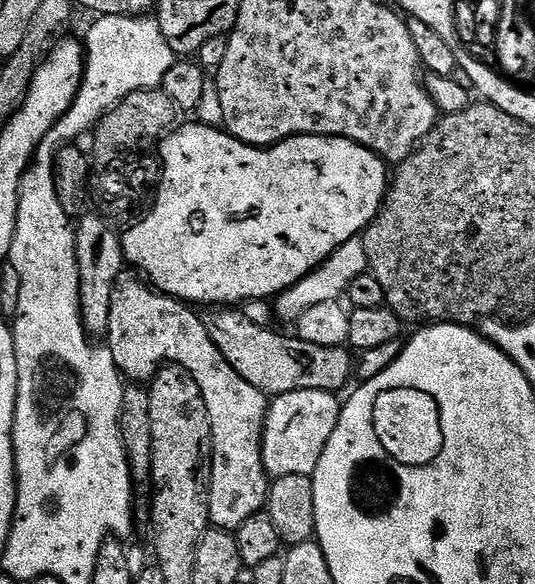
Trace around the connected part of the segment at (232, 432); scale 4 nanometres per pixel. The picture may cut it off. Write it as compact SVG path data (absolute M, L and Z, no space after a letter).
M122 272L114 280L114 292L110 292L106 345L114 356L114 364L129 383L151 383L165 364L186 368L186 372L198 380L212 429L208 521L215 529L235 532L268 504L270 476L262 460L262 440L270 398L258 392L254 384L246 384L246 380L226 364L226 356L214 348L214 340L210 340L210 332L206 332L203 317L195 312L189 303L152 289L139 273Z

